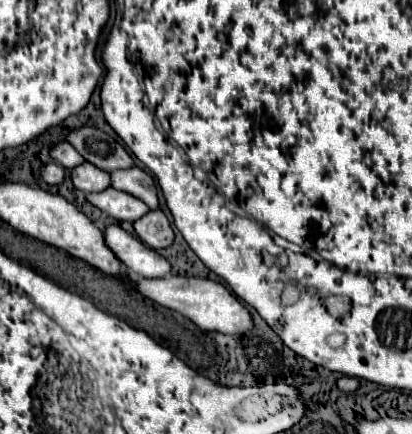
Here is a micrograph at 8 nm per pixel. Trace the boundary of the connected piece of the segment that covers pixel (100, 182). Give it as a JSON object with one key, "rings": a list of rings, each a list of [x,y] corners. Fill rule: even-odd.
{"rings":[[[83,163],[71,171],[73,185],[85,193],[97,193],[109,189],[109,173],[93,167],[91,163]]]}

